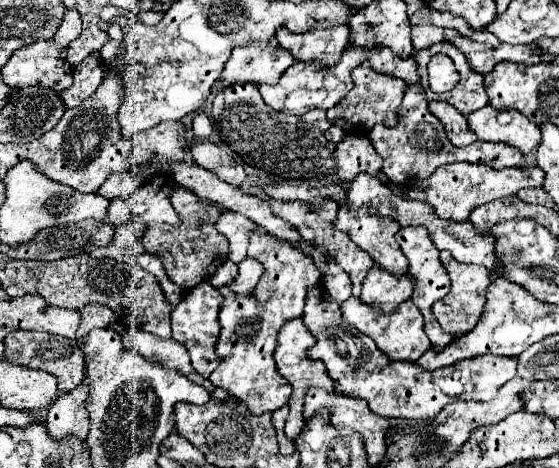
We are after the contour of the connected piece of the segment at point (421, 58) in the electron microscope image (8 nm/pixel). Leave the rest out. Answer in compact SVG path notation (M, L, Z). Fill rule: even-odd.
M435 43L423 51L413 51L413 59L417 63L417 71L419 71L419 77L421 77L421 85L425 89L428 101L447 101L451 103L457 111L461 111L463 115L469 115L481 107L485 107L489 103L489 97L485 93L485 85L483 85L483 75L471 71L465 55L453 45L453 43ZM437 53L445 53L453 59L461 79L457 83L457 87L453 87L451 91L443 93L443 95L437 95L433 93L428 87L428 73L427 65Z

